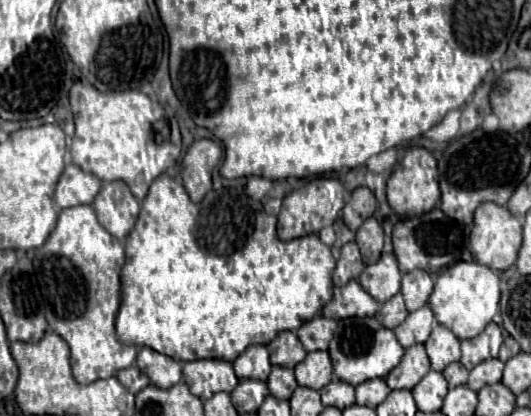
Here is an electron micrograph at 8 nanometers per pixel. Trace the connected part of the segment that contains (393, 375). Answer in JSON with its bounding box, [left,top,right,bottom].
[386,344,430,390]

